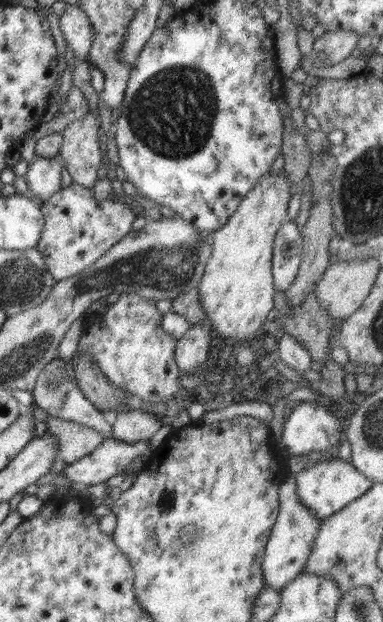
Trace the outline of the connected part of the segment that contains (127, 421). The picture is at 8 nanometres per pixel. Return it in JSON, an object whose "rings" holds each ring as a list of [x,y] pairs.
{"rings":[[[139,408],[128,412],[121,411],[112,426],[113,437],[125,443],[151,440],[162,425],[157,416]]]}

